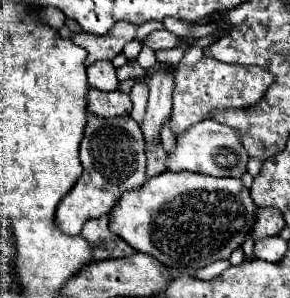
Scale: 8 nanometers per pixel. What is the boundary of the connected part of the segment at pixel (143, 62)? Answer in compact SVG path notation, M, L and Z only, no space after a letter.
M143 47L141 53L139 53L139 57L137 57L137 61L139 61L139 65L141 65L143 69L151 69L151 67L155 67L155 65L157 65L155 51L149 49L149 47Z

